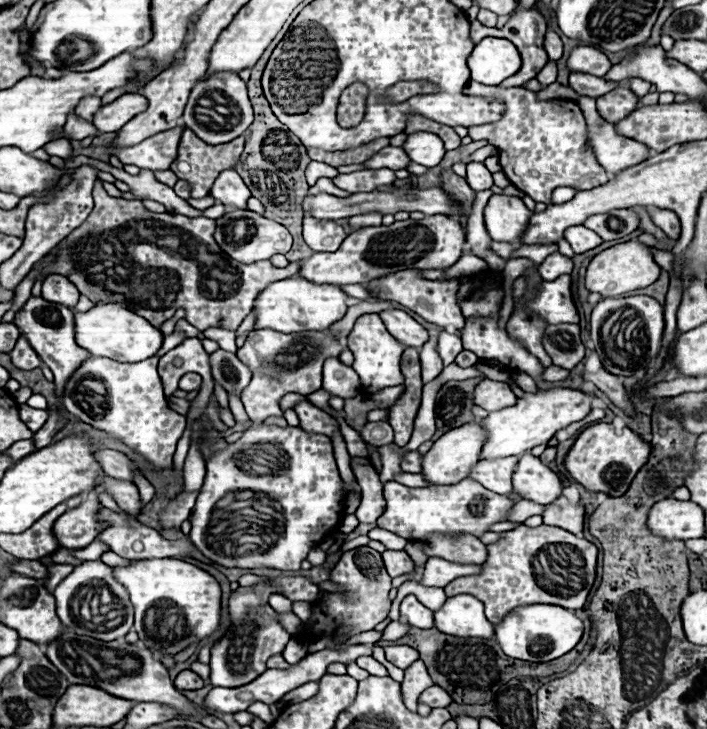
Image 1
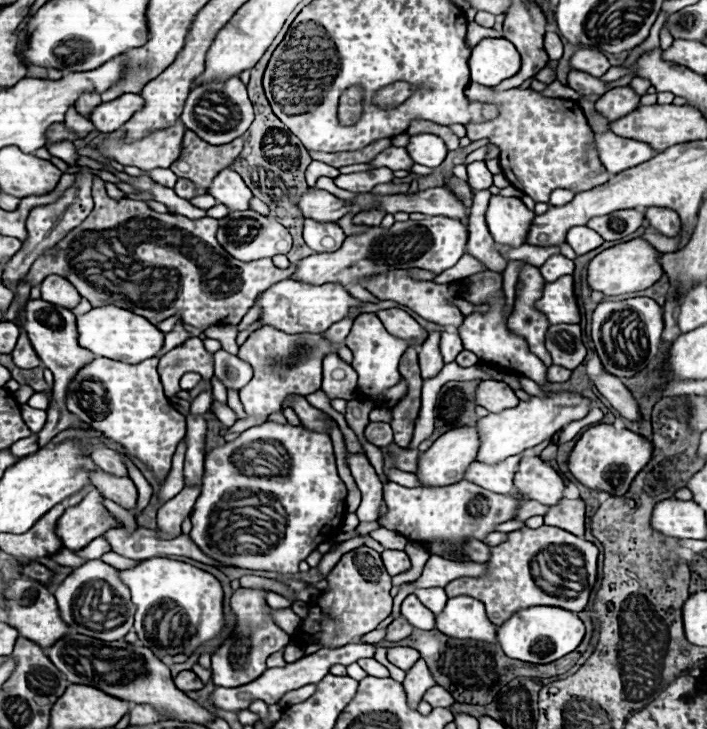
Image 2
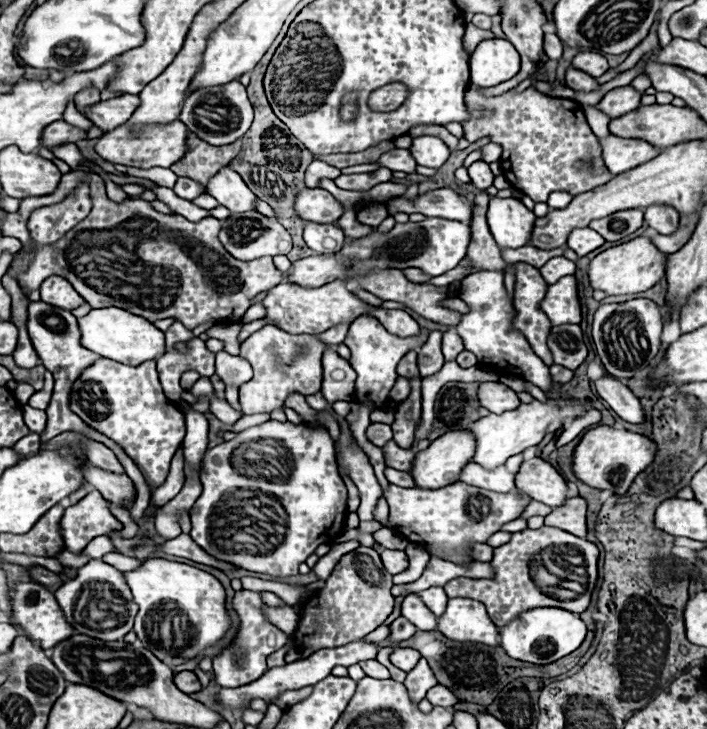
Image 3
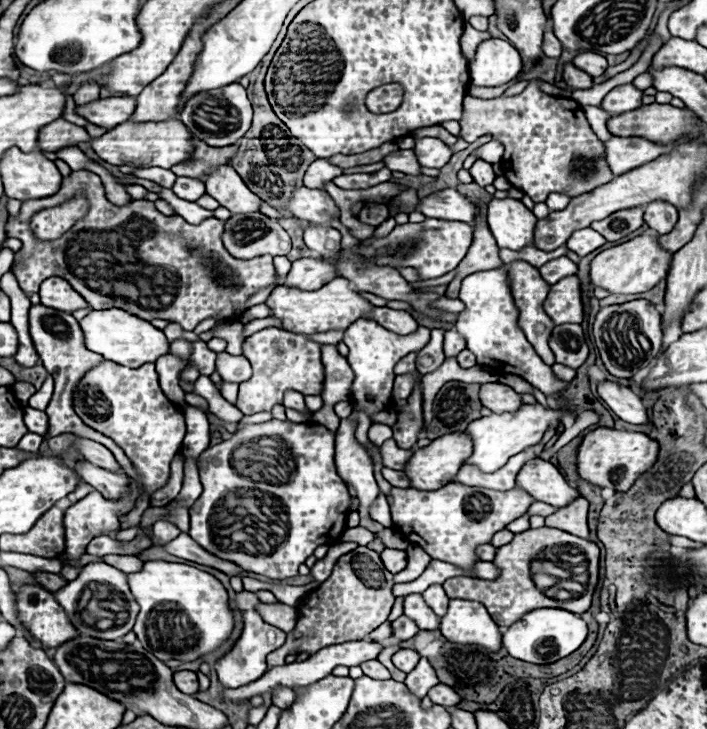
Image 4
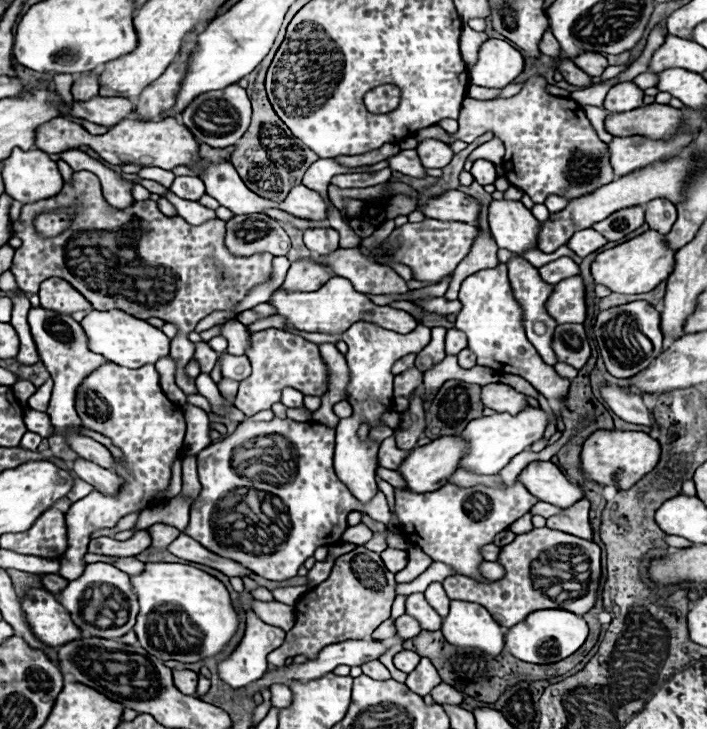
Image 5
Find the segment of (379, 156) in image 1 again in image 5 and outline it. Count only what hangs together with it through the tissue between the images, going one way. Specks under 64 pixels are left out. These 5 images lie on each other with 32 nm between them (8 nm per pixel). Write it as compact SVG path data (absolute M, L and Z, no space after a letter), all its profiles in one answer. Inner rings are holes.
M400 150L400 154L388 158L388 168L414 178L426 176L424 166L420 166L420 158L416 158L416 150Z

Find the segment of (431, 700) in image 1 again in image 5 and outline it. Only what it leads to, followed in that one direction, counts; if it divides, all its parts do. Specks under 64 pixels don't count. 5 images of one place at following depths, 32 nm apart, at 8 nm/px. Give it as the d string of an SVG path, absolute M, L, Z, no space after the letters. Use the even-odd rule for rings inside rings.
M444 682L438 684L430 692L430 696L436 704L460 704L462 702L462 694L458 690L452 690L452 686L444 686Z

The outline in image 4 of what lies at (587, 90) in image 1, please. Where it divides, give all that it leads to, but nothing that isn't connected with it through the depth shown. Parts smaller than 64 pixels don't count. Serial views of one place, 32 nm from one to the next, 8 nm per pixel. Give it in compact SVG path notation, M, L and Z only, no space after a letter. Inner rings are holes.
M566 64L566 66L564 66L564 82L566 82L570 88L574 88L574 90L588 90L588 88L594 86L592 76L588 76L586 72L574 68L572 64Z

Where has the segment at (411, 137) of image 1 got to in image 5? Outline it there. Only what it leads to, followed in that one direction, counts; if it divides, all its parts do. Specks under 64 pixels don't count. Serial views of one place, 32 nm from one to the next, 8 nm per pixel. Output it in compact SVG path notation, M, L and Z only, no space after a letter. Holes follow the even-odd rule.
M436 138L420 140L416 146L416 152L418 152L424 168L444 168L446 164L450 164L450 160L454 156L452 148Z

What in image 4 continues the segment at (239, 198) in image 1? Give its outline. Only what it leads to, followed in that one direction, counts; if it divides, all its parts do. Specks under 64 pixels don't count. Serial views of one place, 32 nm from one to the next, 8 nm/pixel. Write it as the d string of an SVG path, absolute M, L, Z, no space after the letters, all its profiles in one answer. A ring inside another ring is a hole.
M230 164L220 166L210 174L210 178L206 178L206 192L232 214L256 212L262 204L262 200L248 190L248 186L242 182L236 170L232 170Z

